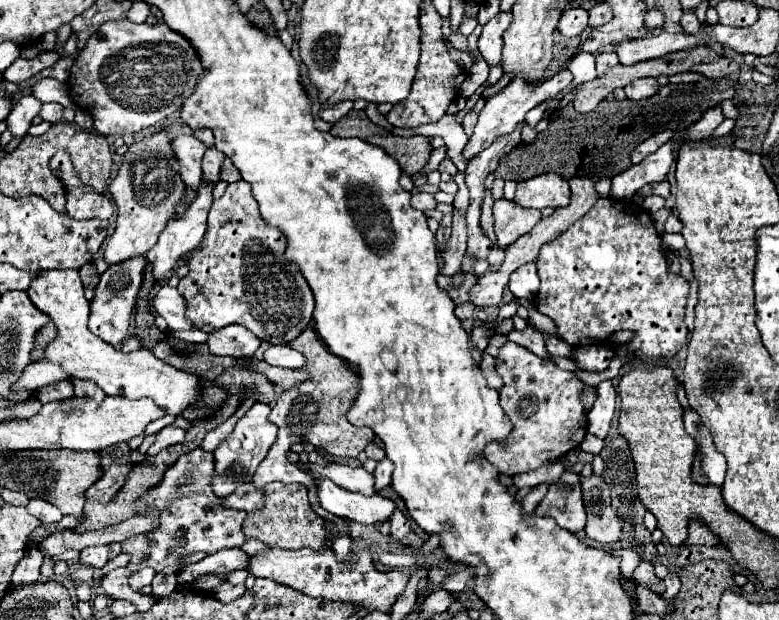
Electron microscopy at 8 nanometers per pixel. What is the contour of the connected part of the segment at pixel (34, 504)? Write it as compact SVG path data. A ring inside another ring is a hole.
M33 498L29 504L27 504L27 512L31 512L33 516L37 516L43 524L51 524L51 522L59 522L63 518L61 510L55 508L53 504L45 502L45 500L39 500L39 498Z

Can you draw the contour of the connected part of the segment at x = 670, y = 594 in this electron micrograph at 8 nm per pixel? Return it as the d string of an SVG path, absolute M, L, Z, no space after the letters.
M671 572L671 574L667 574L667 578L665 578L663 582L665 582L665 592L661 594L661 598L665 598L665 600L673 600L673 598L677 596L679 588L681 588L681 582L679 582L679 576Z

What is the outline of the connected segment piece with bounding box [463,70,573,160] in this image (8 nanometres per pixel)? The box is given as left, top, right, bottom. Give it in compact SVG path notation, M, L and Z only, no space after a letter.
M561 70L561 72L557 72L553 78L543 80L543 82L537 82L537 84L531 84L531 82L527 82L525 78L517 78L517 80L513 78L505 88L501 88L495 96L491 96L491 98L487 100L485 108L483 108L481 114L479 114L479 122L477 122L477 126L475 126L475 132L473 132L471 140L467 142L467 146L465 146L465 150L463 150L463 158L469 160L471 156L475 156L477 152L481 152L483 148L491 146L499 136L513 132L521 122L525 122L525 114L527 114L531 108L543 104L545 100L549 100L549 98L553 98L555 94L559 94L561 90L565 90L565 88L571 84L571 80L573 80L573 74L571 74L569 70Z

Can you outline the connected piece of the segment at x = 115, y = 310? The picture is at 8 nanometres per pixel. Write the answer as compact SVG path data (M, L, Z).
M135 256L129 260L123 260L119 264L111 264L105 274L101 274L101 282L95 288L95 300L91 302L91 314L89 314L89 330L97 334L101 340L109 342L111 346L119 346L129 328L129 318L137 300L139 286L143 282L143 272L147 268L145 256Z

